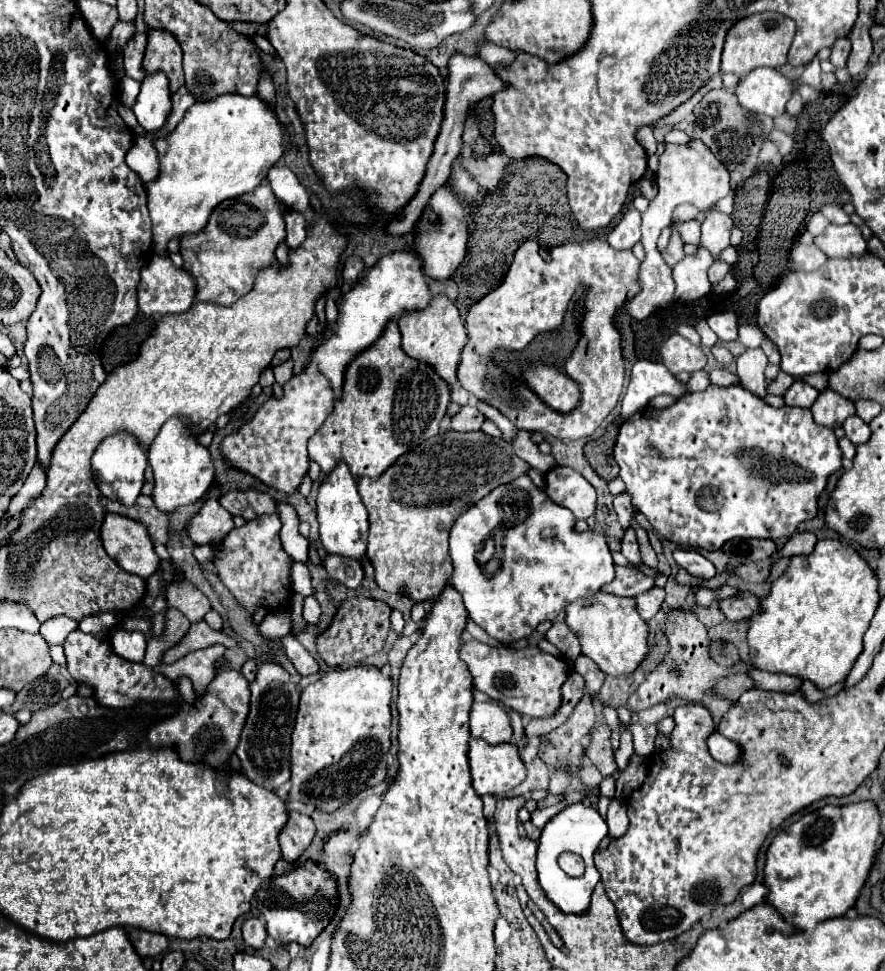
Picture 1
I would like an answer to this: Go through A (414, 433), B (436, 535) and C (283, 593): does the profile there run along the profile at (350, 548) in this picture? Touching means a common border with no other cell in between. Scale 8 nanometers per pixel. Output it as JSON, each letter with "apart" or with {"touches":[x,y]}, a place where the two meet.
{"A":{"touches":[346,465]},"B":{"touches":[367,516]},"C":"apart"}

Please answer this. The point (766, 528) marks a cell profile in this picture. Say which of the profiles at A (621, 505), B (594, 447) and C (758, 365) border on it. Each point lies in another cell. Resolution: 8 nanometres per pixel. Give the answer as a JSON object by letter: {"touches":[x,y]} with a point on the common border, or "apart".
{"A":{"touches":[631,498]},"B":{"touches":[613,451]},"C":{"touches":[751,391]}}

